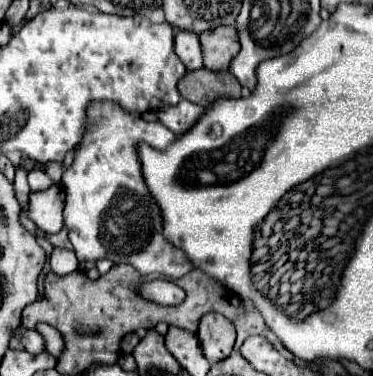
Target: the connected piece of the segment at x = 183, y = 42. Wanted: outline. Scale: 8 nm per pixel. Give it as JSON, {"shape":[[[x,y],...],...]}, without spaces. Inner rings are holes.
{"shape":[[[177,31],[175,33],[175,53],[183,61],[187,71],[195,71],[195,69],[203,67],[199,35],[195,35],[193,31]]]}

